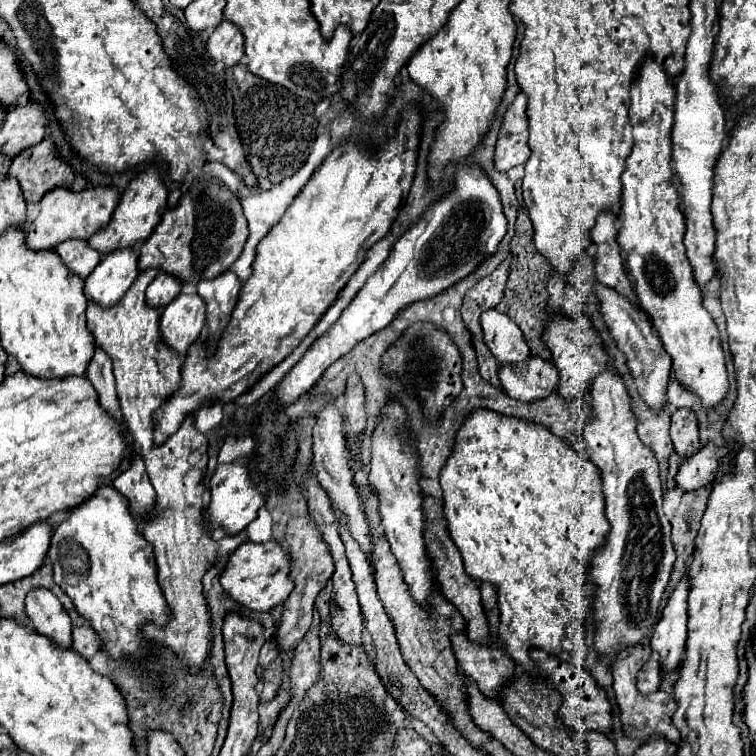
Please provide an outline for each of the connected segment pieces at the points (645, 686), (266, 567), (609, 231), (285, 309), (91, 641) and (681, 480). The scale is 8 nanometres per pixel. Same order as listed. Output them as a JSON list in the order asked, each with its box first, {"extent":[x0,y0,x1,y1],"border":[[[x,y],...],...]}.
[{"extent":[637,658,661,696],"border":[[[649,658],[643,668],[637,672],[637,688],[643,696],[647,694],[653,694],[659,690],[659,684],[661,684],[661,668],[659,668],[659,662],[657,658]]]},{"extent":[219,542,293,612],"border":[[[243,542],[229,556],[219,582],[225,594],[237,604],[255,612],[269,612],[283,600],[287,600],[291,592],[293,582],[289,580],[289,556],[285,556],[285,552],[277,542],[265,542],[265,544]]]},{"extent":[591,210,637,304],"border":[[[603,210],[597,216],[597,224],[591,230],[591,242],[597,248],[595,256],[593,256],[593,270],[595,270],[595,278],[621,292],[623,296],[627,296],[631,302],[637,304],[631,282],[625,276],[623,270],[623,260],[619,256],[619,244],[617,244],[617,228],[615,228],[615,212],[611,210]]]},{"extent":[155,110,419,444],"border":[[[415,110],[403,112],[403,122],[397,128],[397,136],[387,140],[387,144],[377,152],[367,152],[361,146],[347,142],[337,146],[319,166],[319,170],[311,176],[307,186],[295,196],[291,206],[285,210],[283,218],[269,230],[269,234],[259,242],[257,256],[253,262],[253,272],[247,284],[241,288],[239,302],[231,314],[231,320],[217,342],[215,356],[207,358],[205,346],[201,340],[193,344],[187,354],[183,372],[181,372],[181,388],[175,396],[155,414],[155,444],[161,444],[171,436],[187,414],[193,414],[195,408],[205,400],[221,400],[229,402],[239,394],[247,392],[265,372],[283,362],[299,342],[311,332],[311,328],[319,322],[327,306],[333,302],[337,292],[347,284],[351,274],[359,268],[365,258],[365,252],[379,242],[391,228],[393,220],[399,214],[399,208],[405,204],[409,194],[415,166],[417,166],[417,146],[419,146],[419,114]]]},{"extent":[73,626,99,660],"border":[[[73,626],[73,648],[87,660],[93,658],[93,654],[99,650],[99,638],[91,626]]]},{"extent":[675,444,733,490],"border":[[[705,444],[701,448],[701,452],[697,452],[695,456],[687,458],[681,468],[679,468],[679,474],[675,476],[675,482],[679,488],[683,490],[697,490],[701,486],[707,486],[715,480],[717,476],[717,470],[719,470],[719,464],[723,458],[731,456],[733,452],[723,446],[723,448],[717,448],[715,444]]]}]

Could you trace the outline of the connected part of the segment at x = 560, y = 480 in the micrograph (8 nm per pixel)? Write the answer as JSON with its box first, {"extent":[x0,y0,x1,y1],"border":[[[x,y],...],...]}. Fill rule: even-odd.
{"extent":[439,408,609,676],"border":[[[477,408],[475,412],[471,412],[471,416],[467,416],[467,420],[463,420],[459,432],[455,432],[455,452],[451,452],[445,466],[441,468],[439,484],[443,490],[443,514],[449,524],[449,534],[463,556],[467,576],[471,576],[475,580],[491,582],[493,586],[497,586],[499,614],[501,614],[501,618],[499,618],[501,624],[499,624],[497,636],[499,636],[501,644],[505,646],[507,654],[515,662],[523,664],[533,676],[539,676],[539,674],[529,658],[529,648],[543,648],[549,654],[561,655],[562,660],[571,662],[577,668],[584,668],[589,651],[585,640],[585,625],[587,624],[585,618],[590,618],[591,598],[589,596],[593,594],[593,588],[587,584],[587,566],[589,566],[589,558],[593,556],[593,552],[603,546],[603,536],[609,530],[609,522],[603,514],[605,502],[603,502],[603,494],[601,494],[599,468],[595,468],[595,464],[591,464],[591,460],[581,460],[581,456],[569,444],[559,440],[559,436],[555,436],[549,428],[543,428],[543,424],[531,424],[529,420],[515,420],[513,416],[503,416],[503,414],[491,412],[487,408]]]}

